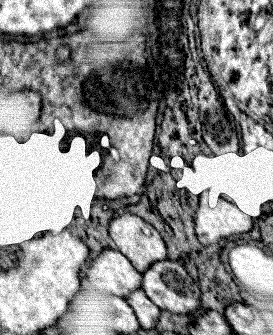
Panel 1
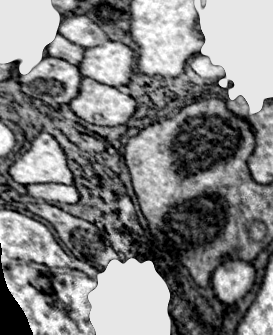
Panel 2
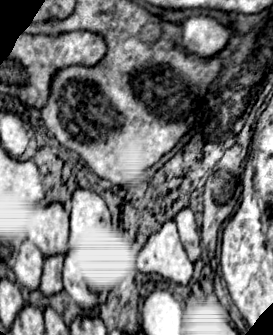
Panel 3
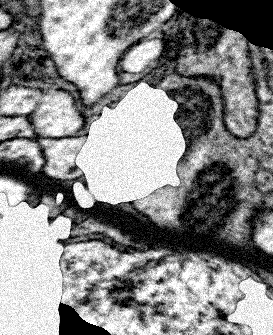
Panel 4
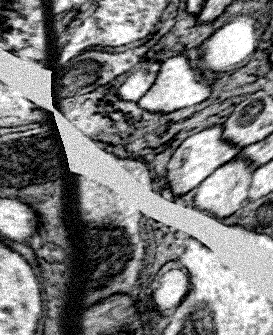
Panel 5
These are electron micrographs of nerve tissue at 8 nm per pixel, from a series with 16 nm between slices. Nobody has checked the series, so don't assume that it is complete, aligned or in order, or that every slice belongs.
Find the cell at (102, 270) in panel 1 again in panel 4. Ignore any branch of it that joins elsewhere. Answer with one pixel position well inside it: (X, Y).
(57, 114)

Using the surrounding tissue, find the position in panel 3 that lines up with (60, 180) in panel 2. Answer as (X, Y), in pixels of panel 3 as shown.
(176, 234)

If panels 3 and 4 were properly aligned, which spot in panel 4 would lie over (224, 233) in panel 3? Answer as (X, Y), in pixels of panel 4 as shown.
(94, 242)

